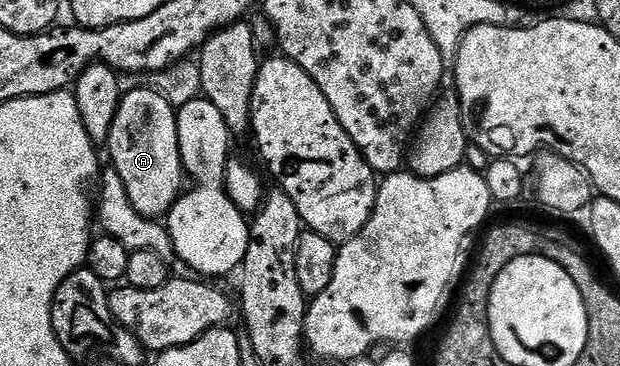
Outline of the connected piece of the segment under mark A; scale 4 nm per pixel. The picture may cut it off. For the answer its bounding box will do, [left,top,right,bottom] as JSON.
[105,87,185,219]

